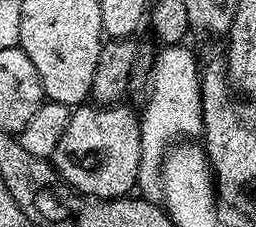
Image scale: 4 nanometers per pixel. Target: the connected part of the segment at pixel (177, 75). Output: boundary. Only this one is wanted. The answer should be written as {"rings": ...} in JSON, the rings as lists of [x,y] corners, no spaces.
{"rings":[[[165,45],[161,47],[157,56],[153,57],[151,63],[150,78],[152,86],[150,96],[146,102],[146,108],[139,115],[138,121],[141,126],[141,152],[140,166],[137,167],[136,188],[139,195],[154,204],[162,201],[162,164],[165,160],[169,148],[180,139],[194,138],[203,131],[203,100],[201,73],[198,61],[196,62],[193,54],[186,48],[187,45]]]}

